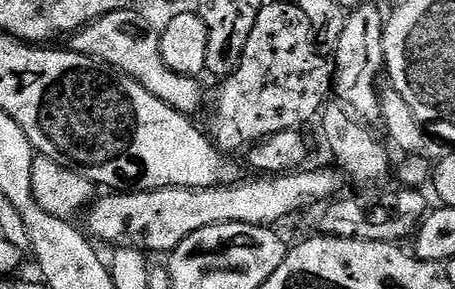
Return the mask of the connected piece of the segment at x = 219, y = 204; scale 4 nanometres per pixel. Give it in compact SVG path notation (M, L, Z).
M319 168L316 172L307 172L308 170L296 170L294 172L288 172L286 174L267 174L262 178L255 178L259 180L247 180L242 182L236 182L230 186L220 186L217 188L157 188L154 192L140 192L138 190L123 190L118 194L103 194L103 197L96 199L94 203L86 209L85 217L87 216L87 228L96 236L99 240L108 240L112 246L122 246L124 248L136 248L140 249L147 254L153 254L153 252L164 252L164 254L170 254L175 251L175 247L181 242L185 242L185 238L189 238L189 234L197 234L197 230L205 230L205 226L217 226L218 224L228 224L229 222L241 222L242 224L261 224L264 226L278 225L278 220L283 220L286 216L291 216L298 210L299 204L315 204L318 200L322 202L330 201L332 198L338 197L339 192L339 180L341 176L338 171L330 172L327 168Z

